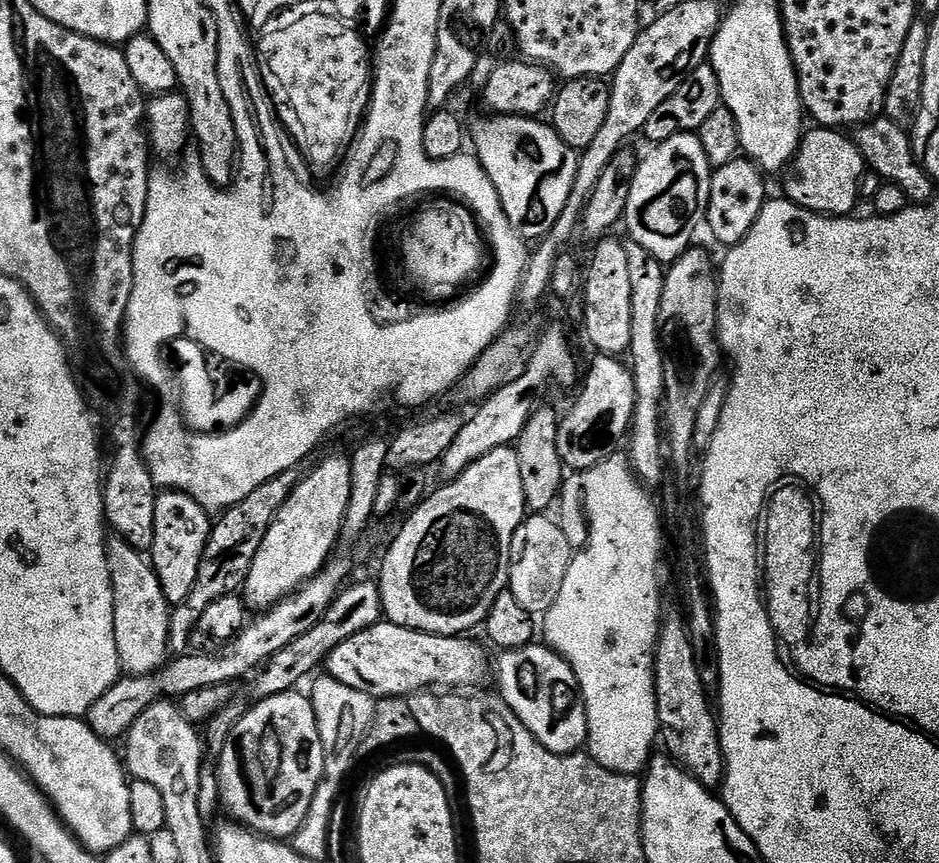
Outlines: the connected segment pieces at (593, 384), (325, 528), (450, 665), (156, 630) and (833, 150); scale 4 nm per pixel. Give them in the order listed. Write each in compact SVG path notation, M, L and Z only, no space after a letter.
M593 355L592 365L588 373L583 373L582 383L579 385L580 393L572 404L568 413L563 413L557 430L557 452L565 469L573 468L576 472L584 472L595 469L601 463L603 454L607 448L612 448L616 440L623 441L632 427L632 414L636 405L636 387L632 377L631 367L623 359L614 356Z
M347 455L328 456L312 473L308 472L303 477L296 489L286 498L285 504L278 509L271 526L266 530L266 536L248 568L242 587L242 599L249 609L265 610L274 607L279 600L285 600L291 592L296 591L311 576L320 573L321 568L328 563L333 555L332 547L335 546L336 539L341 539L342 536L346 506L350 502L351 481L351 459Z
M379 622L370 626L361 633L354 634L353 637L346 638L340 644L334 646L326 659L326 672L332 679L342 682L342 686L350 686L354 690L362 690L367 696L373 698L383 698L385 696L409 697L414 692L429 689L431 686L444 688L460 688L470 686L464 684L474 683L480 686L484 680L484 675L489 675L490 660L484 657L484 652L463 635L459 636L435 636L429 632L419 632L413 628L403 628L397 624Z
M115 534L107 537L104 545L106 562L110 570L110 582L114 590L114 642L118 646L120 667L128 676L146 676L163 668L169 659L168 631L171 611L166 594L158 582L158 574L151 566L149 557Z
M812 126L800 137L800 145L796 148L796 155L790 165L790 170L783 173L783 195L793 204L802 206L811 212L827 214L829 216L852 216L855 213L856 199L860 196L860 179L866 173L864 155L858 150L855 139L848 140L843 131L823 126Z

